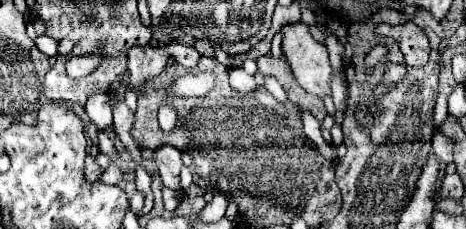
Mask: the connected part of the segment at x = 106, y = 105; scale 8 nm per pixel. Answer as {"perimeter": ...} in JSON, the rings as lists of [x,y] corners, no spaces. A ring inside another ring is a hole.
{"perimeter":[[[96,91],[88,97],[84,109],[90,117],[90,121],[98,127],[98,129],[108,129],[112,125],[112,95],[104,93],[104,91]]]}

